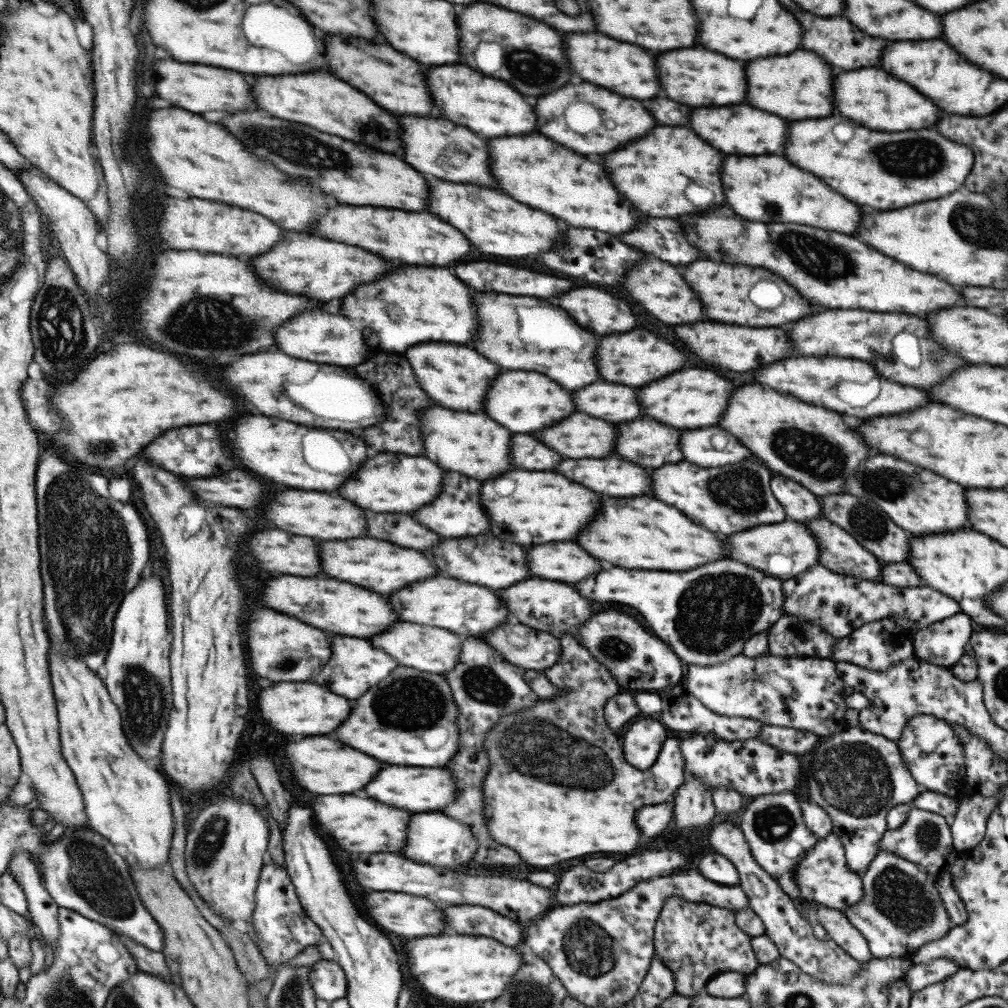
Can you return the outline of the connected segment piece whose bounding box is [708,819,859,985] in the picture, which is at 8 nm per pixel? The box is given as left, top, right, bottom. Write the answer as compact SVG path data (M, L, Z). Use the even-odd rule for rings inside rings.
M736 820L714 824L709 832L708 841L715 853L723 855L735 867L738 872L738 885L748 898L748 906L759 917L764 926L764 934L775 944L779 956L791 961L813 982L841 985L851 981L855 973L859 973L859 962L847 956L835 942L827 938L815 939L811 926L797 912L791 903L791 897L787 896L778 882L755 862Z

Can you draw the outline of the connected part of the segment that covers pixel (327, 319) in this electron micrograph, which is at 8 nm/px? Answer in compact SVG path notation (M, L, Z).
M325 309L307 310L305 314L291 318L291 322L285 322L285 326L277 330L275 340L279 350L283 350L285 354L319 364L357 366L369 354L369 348L365 346L361 332L355 330L347 318L333 316L325 312Z

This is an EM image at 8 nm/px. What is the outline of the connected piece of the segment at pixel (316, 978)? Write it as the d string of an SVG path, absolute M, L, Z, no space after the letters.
M319 960L311 966L309 979L318 998L328 1003L343 998L347 993L345 974L337 960Z

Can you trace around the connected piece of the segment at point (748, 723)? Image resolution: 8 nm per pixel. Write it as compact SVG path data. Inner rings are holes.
M681 683L673 687L662 688L658 693L662 704L659 712L660 721L669 730L700 735L709 733L714 734L718 739L732 741L755 737L760 726L763 725L753 719L738 716L728 717L712 713L701 704L701 701L698 701L690 692L687 692L687 689Z

